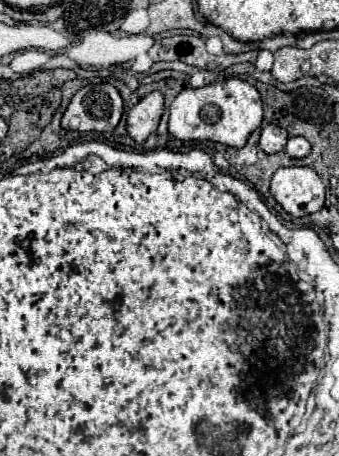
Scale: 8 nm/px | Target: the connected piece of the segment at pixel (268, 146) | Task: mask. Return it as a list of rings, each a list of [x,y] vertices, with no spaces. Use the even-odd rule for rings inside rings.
[[[268,124],[262,134],[260,134],[260,148],[266,152],[266,154],[274,154],[274,152],[280,152],[284,150],[286,146],[286,130],[278,128],[276,124]]]

